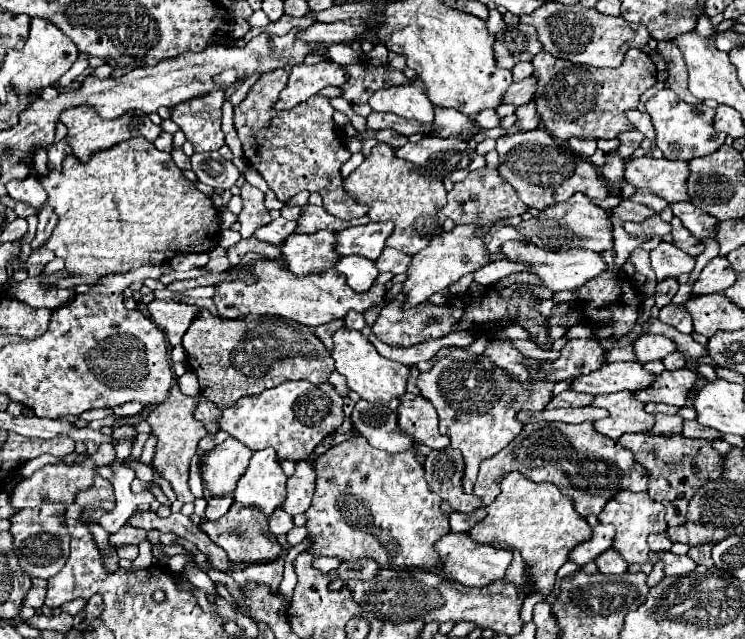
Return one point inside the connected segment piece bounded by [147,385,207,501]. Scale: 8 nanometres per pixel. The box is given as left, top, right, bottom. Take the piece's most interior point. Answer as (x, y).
(178, 432)

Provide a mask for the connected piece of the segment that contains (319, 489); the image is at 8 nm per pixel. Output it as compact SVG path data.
M363 435L349 437L347 441L331 447L317 459L317 485L311 507L305 511L307 517L307 539L311 541L307 553L313 557L337 557L341 561L355 561L361 557L375 559L379 567L419 567L433 569L441 561L433 551L433 543L449 533L447 515L441 511L439 495L431 493L423 477L423 465L415 455L426 457L432 449L417 443L413 449L403 453L387 453L367 443Z

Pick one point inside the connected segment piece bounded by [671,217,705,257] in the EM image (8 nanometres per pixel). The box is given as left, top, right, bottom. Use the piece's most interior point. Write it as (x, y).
(689, 243)

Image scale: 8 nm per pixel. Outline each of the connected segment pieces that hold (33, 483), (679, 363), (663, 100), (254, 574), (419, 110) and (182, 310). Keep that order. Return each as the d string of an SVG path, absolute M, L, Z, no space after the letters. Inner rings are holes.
M103 443L99 447L99 451L95 455L91 455L85 463L81 463L77 469L79 473L75 473L75 465L65 465L65 463L57 463L57 465L45 465L43 469L35 471L31 477L21 479L11 495L9 495L9 505L13 509L25 509L25 507L37 507L43 503L63 503L69 505L75 501L75 493L79 489L87 489L93 483L93 465L109 465L115 459L115 449L111 443Z
M673 351L673 353L669 353L667 357L663 357L661 359L663 361L663 365L665 365L665 369L679 369L679 367L685 367L685 357L683 357L683 353L679 353L679 351Z
M669 87L661 89L655 97L647 101L647 113L653 119L655 133L657 133L657 147L663 151L667 159L681 159L681 161L691 161L693 157L703 157L711 151L715 151L719 145L725 141L725 133L717 133L713 129L713 115L715 111L707 105L691 105L681 101Z
M283 557L271 561L271 563L259 563L259 565L249 565L245 569L230 570L228 575L233 577L241 587L247 587L247 583L257 583L265 585L271 589L271 593L277 593L277 587L283 577Z
M419 79L413 81L411 85L377 91L369 99L369 105L373 111L395 113L405 119L421 121L423 125L429 125L433 121L433 105L427 99L423 91L423 83Z
M153 299L147 305L147 309L151 319L159 325L159 329L165 333L167 341L173 347L181 343L183 333L199 313L197 305L189 305L183 301L161 301L161 299Z

